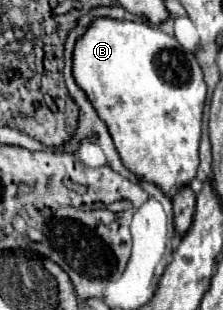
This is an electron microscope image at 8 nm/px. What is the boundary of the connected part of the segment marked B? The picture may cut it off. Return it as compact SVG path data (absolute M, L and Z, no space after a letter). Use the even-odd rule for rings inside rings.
M97 17L73 47L73 77L85 91L101 121L107 125L121 161L131 173L159 185L167 195L195 179L207 87L195 55L181 47L173 35L167 35L159 27L145 21Z

